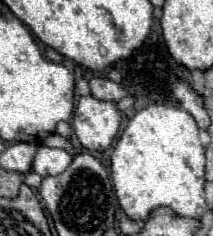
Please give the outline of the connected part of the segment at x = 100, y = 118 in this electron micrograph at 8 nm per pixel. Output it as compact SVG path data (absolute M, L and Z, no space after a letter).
M81 96L73 116L73 130L87 150L105 150L117 136L121 120L123 114L115 102Z

